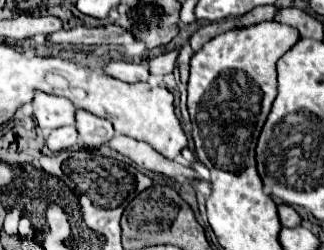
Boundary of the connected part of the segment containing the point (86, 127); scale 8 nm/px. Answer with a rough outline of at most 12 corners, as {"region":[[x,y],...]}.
{"region":[[77,109],[79,137],[93,147],[115,135],[107,119]]}

